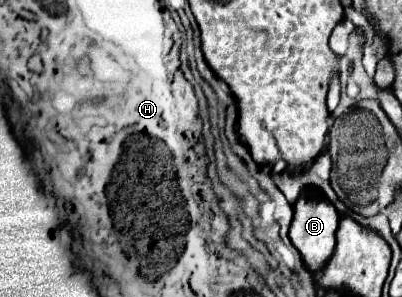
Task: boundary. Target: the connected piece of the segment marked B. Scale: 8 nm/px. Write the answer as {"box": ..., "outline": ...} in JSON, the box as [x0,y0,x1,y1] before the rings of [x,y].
{"box":[289,199,339,275],"outline":[[[299,199],[293,207],[293,223],[289,229],[289,239],[293,247],[301,253],[303,265],[315,275],[317,271],[323,271],[327,261],[333,255],[335,249],[335,231],[339,225],[339,213],[331,203],[323,203],[323,199]]]}

